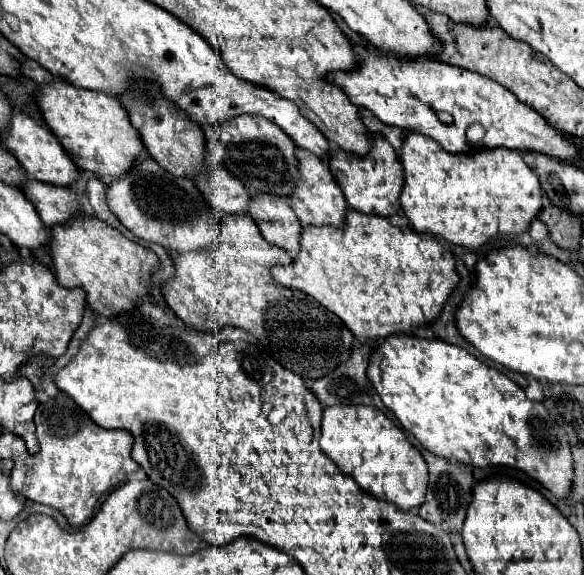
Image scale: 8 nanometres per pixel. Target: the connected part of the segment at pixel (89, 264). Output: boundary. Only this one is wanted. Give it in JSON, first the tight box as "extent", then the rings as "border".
{"extent":[51,214,159,316],"border":[[[81,214],[65,226],[51,228],[51,256],[57,282],[63,288],[83,288],[87,304],[101,316],[117,316],[129,312],[149,294],[151,276],[159,270],[159,258],[149,248],[143,248],[119,230],[107,226],[95,216]]]}

